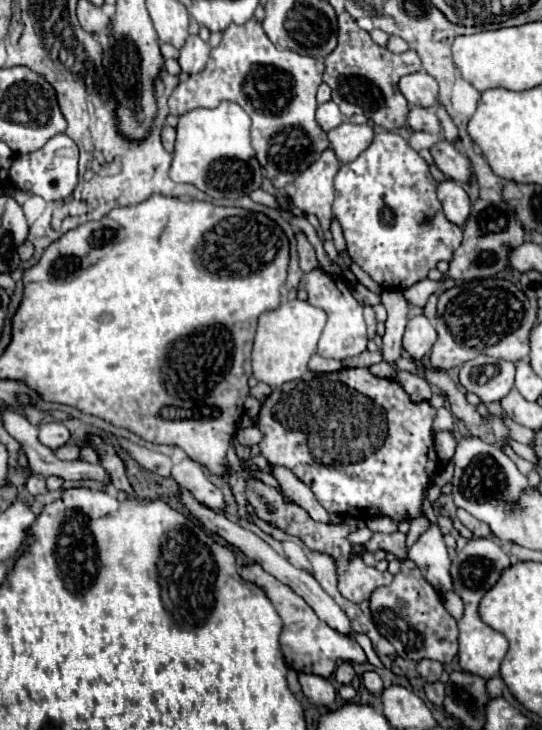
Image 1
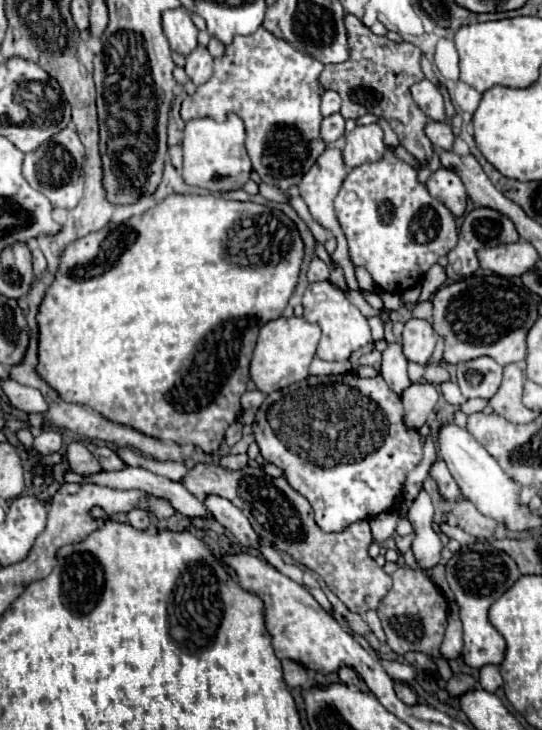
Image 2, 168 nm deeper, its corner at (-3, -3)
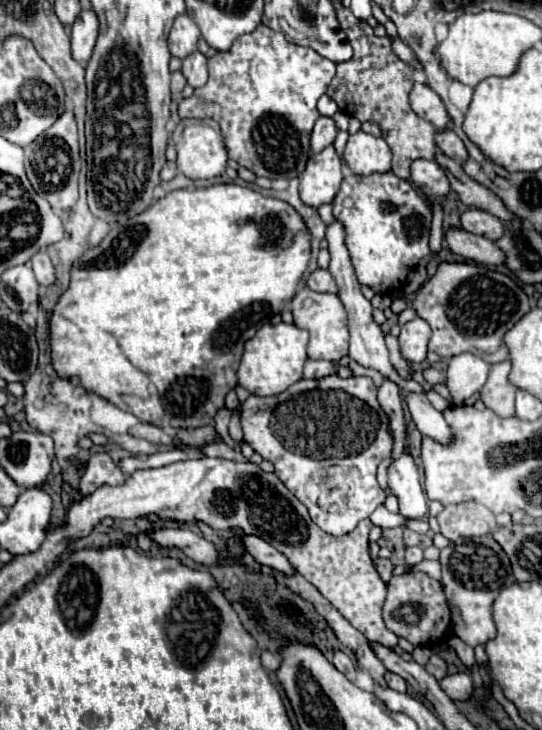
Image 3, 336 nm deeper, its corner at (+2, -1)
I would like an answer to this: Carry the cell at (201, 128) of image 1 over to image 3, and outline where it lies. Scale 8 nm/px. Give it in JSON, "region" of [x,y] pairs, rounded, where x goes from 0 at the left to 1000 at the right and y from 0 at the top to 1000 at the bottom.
{"region":[[[332,164],[317,192],[328,208],[328,233],[354,247],[387,247],[417,236],[421,227],[421,203],[410,192],[410,181],[395,164]]]}

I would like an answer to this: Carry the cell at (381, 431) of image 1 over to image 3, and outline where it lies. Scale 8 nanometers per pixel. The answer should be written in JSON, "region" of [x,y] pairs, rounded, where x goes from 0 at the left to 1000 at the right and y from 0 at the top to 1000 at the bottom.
{"region":[[[616,512],[594,521],[550,521],[509,542],[461,542],[446,553],[443,578],[450,605],[461,608],[487,630],[506,636],[509,652],[572,699],[576,715],[598,729],[631,734],[653,726],[664,712],[679,710],[701,690],[708,690],[712,677],[694,660],[694,641],[708,627],[720,627],[727,600],[720,597],[716,570],[694,548],[694,532],[683,518],[649,515],[631,521]]]}

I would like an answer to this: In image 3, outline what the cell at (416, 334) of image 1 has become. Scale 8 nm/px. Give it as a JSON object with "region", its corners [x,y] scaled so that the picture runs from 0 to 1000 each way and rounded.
{"region":[[[764,436],[742,447],[738,455],[738,482],[756,499],[775,499],[786,493],[793,447],[779,436]]]}

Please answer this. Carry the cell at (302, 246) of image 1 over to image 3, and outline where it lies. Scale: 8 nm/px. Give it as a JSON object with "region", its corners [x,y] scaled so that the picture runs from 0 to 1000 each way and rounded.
{"region":[[[583,367],[568,381],[565,381],[565,389],[583,397],[583,400],[624,400],[624,392],[616,389],[616,381],[609,378],[605,370],[598,367]]]}

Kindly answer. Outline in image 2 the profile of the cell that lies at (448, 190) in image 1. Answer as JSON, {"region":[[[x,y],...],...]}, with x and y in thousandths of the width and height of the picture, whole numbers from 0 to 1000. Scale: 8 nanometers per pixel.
{"region":[[[810,230],[803,233],[788,249],[784,249],[792,266],[799,271],[806,271],[810,277],[817,277],[836,296],[854,296],[858,293],[858,282],[862,282],[862,263],[858,255],[851,249],[851,244],[825,230]]]}

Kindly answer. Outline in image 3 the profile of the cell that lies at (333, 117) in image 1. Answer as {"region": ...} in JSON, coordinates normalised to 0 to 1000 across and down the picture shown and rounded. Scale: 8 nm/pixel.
{"region":[[[590,159],[579,170],[579,178],[576,178],[576,192],[572,192],[576,208],[590,208],[594,203],[609,200],[616,195],[620,184],[624,184],[624,175],[620,175],[616,164],[601,162],[601,159]]]}

